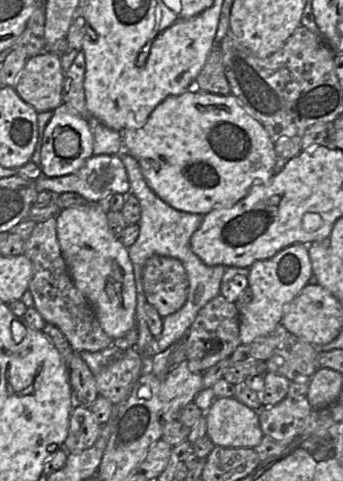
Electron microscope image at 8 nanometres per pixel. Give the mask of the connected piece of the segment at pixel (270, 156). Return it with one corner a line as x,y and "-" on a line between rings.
194,87
180,95
167,97
152,111
143,127
139,129
123,129
120,132
126,152
138,161
142,175
149,188
161,200
179,211
206,215
212,210
231,207
243,199
253,186
266,184
275,175
274,166
277,161
275,143
270,139
263,125
250,116
239,100
231,93
227,95
215,95

